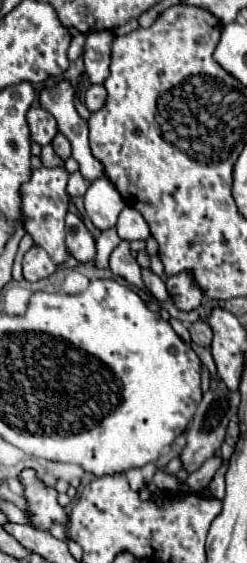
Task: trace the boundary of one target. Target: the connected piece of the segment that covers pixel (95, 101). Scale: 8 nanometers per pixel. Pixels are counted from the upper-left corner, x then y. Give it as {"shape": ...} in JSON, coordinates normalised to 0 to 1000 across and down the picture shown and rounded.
{"shape":[[[368,151],[352,158],[352,165],[344,165],[344,187],[352,187],[352,194],[368,201],[393,197],[393,194],[409,194],[417,183],[425,183],[425,176],[433,176],[433,162],[425,162],[417,151]]]}

